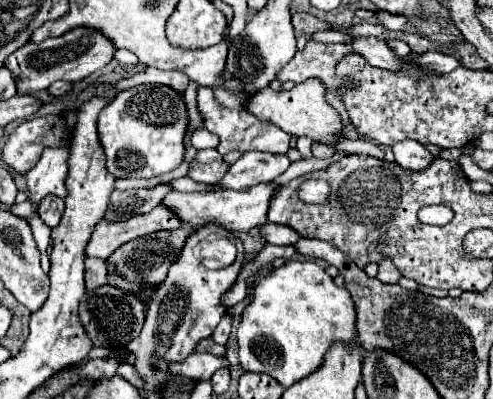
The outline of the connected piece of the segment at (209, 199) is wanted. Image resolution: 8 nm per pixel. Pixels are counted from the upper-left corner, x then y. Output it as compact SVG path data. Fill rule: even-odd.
M258 184L252 186L250 190L224 190L224 192L212 192L212 194L200 194L200 192L178 192L170 190L162 204L170 208L180 222L190 224L192 228L198 228L202 224L214 222L220 224L226 230L232 232L250 232L252 228L258 228L266 222L266 210L268 210L268 200L272 198L272 192L276 190L274 184Z

